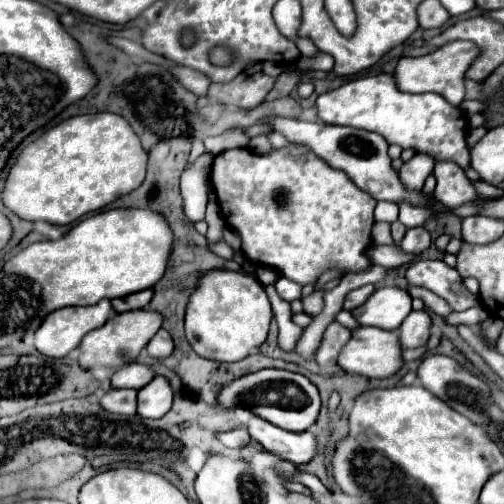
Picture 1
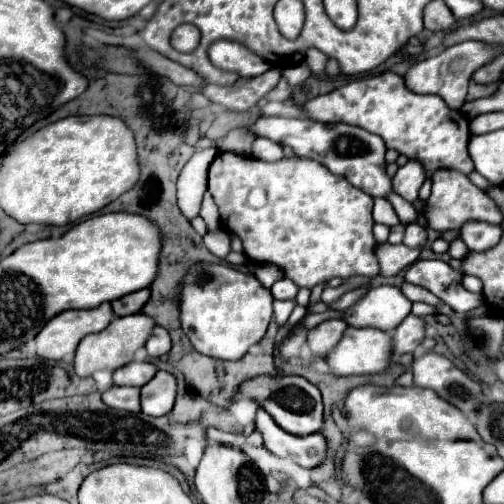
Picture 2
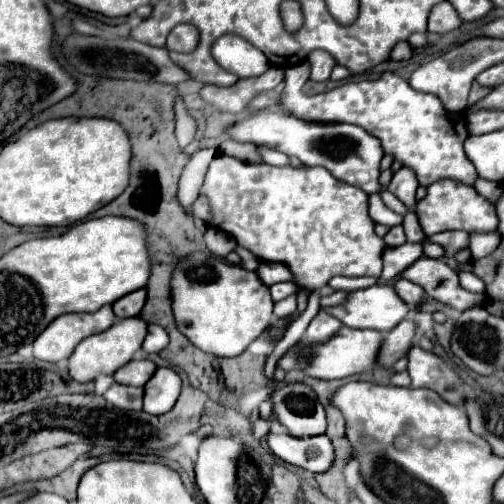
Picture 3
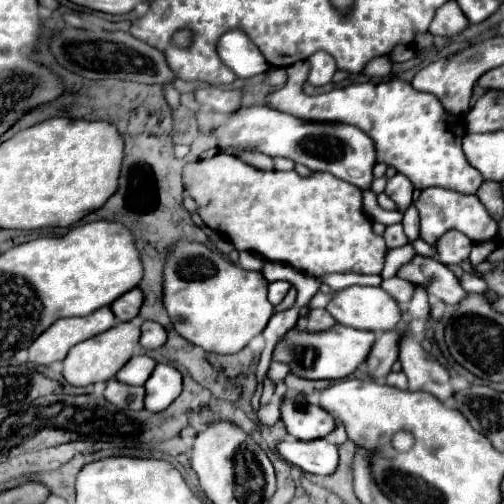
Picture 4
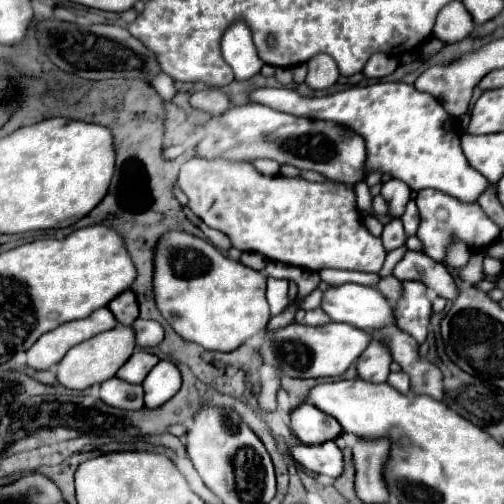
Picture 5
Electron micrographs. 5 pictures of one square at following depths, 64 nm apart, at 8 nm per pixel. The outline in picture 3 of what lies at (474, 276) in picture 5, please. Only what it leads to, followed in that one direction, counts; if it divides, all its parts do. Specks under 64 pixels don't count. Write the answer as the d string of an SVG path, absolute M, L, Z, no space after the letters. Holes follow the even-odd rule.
M494 230L494 232L470 232L468 240L470 240L468 248L472 252L472 258L480 258L480 256L490 254L500 244L500 232L498 230Z

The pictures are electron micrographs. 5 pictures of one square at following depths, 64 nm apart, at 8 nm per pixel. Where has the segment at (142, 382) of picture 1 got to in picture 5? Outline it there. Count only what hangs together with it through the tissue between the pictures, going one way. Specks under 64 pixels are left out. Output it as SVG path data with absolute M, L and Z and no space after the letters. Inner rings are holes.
M134 352L130 356L130 360L116 372L116 376L124 382L132 382L132 384L142 384L144 378L148 376L148 372L154 368L154 364L158 362L158 358L154 354L148 352Z

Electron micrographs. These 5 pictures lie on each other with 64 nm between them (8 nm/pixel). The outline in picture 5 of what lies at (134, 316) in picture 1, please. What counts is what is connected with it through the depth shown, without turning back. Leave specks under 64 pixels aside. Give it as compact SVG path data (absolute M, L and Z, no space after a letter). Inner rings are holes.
M118 324L116 328L106 330L86 342L76 344L72 350L68 350L68 354L60 360L58 382L72 390L86 390L94 384L102 384L104 380L116 376L120 366L124 366L126 360L134 354L134 348L136 348L136 336L132 332L132 326Z

